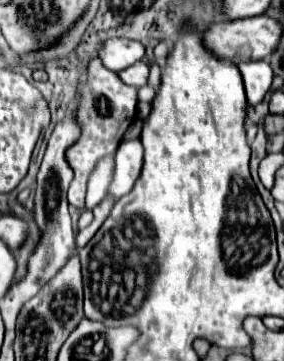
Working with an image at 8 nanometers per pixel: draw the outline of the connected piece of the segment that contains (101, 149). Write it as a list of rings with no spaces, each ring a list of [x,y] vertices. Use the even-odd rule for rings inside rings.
[[[93,57],[89,61],[87,81],[81,87],[81,97],[75,109],[75,119],[81,125],[81,137],[67,149],[67,163],[75,173],[69,189],[69,203],[73,207],[77,209],[85,207],[85,187],[93,167],[101,157],[117,149],[123,133],[135,119],[135,111],[137,111],[137,89],[121,83],[117,73],[105,71],[105,67],[101,67],[101,61]]]

